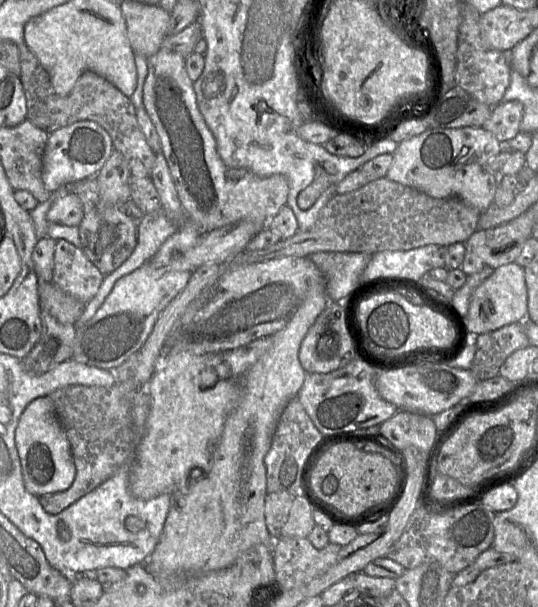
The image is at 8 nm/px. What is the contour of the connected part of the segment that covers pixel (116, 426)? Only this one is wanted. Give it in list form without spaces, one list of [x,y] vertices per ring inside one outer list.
[[[115,382],[110,387],[72,385],[48,395],[55,415],[68,437],[76,469],[75,478],[69,488],[38,497],[48,514],[60,513],[122,467],[129,467],[130,471],[139,442],[132,421],[132,407],[140,390],[141,387],[137,384]]]

